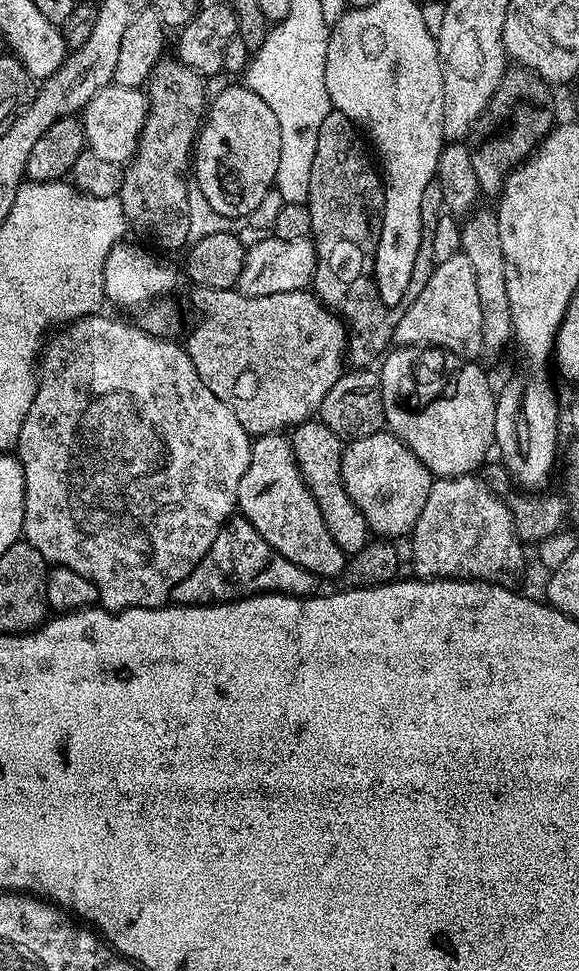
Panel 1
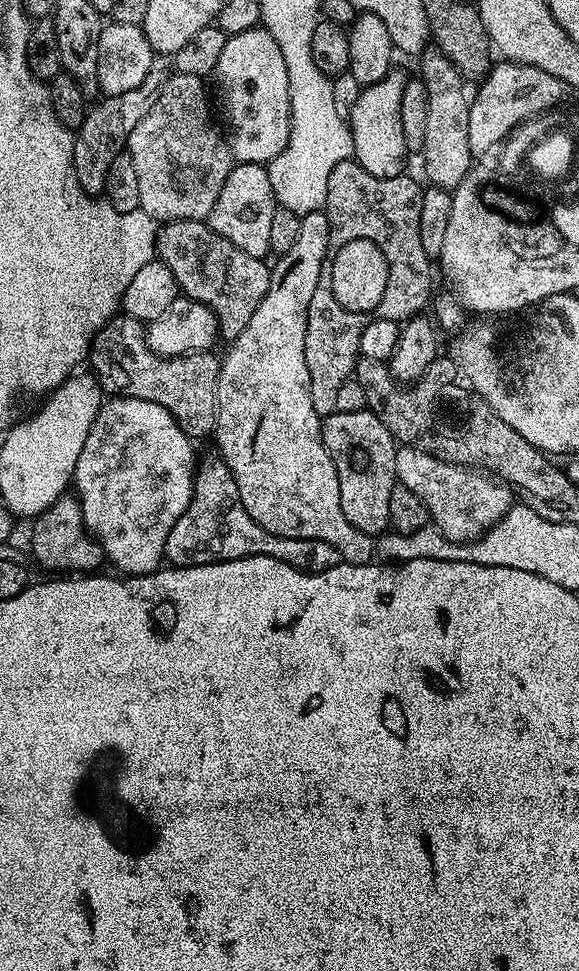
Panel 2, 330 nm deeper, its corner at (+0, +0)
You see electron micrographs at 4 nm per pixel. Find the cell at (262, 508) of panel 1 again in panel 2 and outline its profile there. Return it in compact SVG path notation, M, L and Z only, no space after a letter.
M322 210L311 212L300 218L298 226L298 238L294 242L294 246L290 246L290 250L286 250L286 254L282 254L271 265L270 286L266 290L266 298L262 298L262 302L258 302L258 310L254 310L254 314L250 314L250 322L246 322L246 326L242 330L242 334L238 334L235 340L227 345L228 353L222 356L220 360L220 373L218 374L218 390L216 391L216 431L214 433L214 441L218 447L218 455L226 462L226 466L230 470L230 474L234 478L234 482L238 486L238 494L242 506L246 506L246 514L250 514L250 518L254 518L254 522L258 522L258 526L262 526L262 530L270 530L270 534L278 534L282 538L306 538L307 540L317 540L318 542L330 542L330 546L334 546L334 550L338 550L341 561L346 564L371 564L376 556L376 545L373 537L368 536L362 530L358 530L354 526L350 526L350 522L346 522L346 514L342 514L342 498L338 494L338 474L334 470L334 462L330 458L330 454L326 450L323 440L320 439L320 425L322 417L314 412L313 403L311 401L310 371L306 368L306 334L307 334L307 314L310 310L310 302L314 296L314 290L318 287L318 278L324 269L324 259L326 258L326 250L330 242L330 222L328 215Z

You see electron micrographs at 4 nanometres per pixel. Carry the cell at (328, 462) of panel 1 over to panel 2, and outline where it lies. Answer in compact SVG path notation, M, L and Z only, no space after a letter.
M335 411L323 417L320 439L323 440L338 474L338 494L342 498L342 514L346 514L346 522L373 538L389 531L390 490L394 490L398 483L398 445L390 430L386 430L384 423L370 411Z

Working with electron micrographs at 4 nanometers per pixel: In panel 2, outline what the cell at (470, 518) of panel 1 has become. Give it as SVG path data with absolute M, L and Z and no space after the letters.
M417 448L396 449L396 478L406 490L414 490L426 506L431 523L454 544L477 540L511 510L514 493L507 484L480 470L447 464Z

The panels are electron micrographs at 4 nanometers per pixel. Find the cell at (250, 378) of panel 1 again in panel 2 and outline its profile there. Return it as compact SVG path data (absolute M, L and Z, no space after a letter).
M117 314L106 326L102 326L102 330L98 330L98 334L92 339L92 348L88 351L86 364L109 397L133 396L158 402L158 406L165 408L176 419L178 426L188 437L197 438L196 436L211 437L216 431L216 391L220 360L212 355L211 351L189 352L187 356L167 358L154 354L148 345L145 321L135 320L133 316Z

